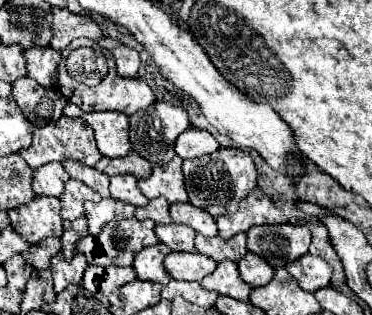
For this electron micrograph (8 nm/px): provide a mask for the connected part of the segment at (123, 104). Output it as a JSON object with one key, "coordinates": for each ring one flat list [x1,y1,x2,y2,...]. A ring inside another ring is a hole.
{"coordinates":[[103,49,107,59,109,59,109,73,107,77,97,85,97,87,87,87,83,83,77,83,67,71,65,71,65,61,61,59,59,65,57,65,57,73,59,73,59,81,57,81,57,87,59,91,63,93,63,97,67,97,67,101,75,103,81,111,121,111,125,115,133,115,141,109,147,109,153,101,155,101,155,95,151,91,151,87,139,79,139,77,131,77,131,79,125,79,125,77,119,77,117,69,115,69,115,61,111,57,111,53,107,49]]}

